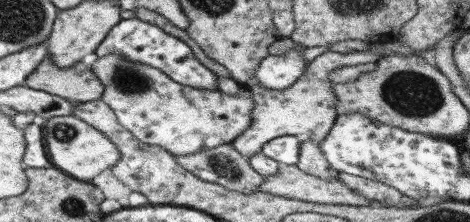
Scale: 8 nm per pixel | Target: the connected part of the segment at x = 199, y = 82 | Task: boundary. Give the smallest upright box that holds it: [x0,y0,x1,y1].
[95,19,218,90]

